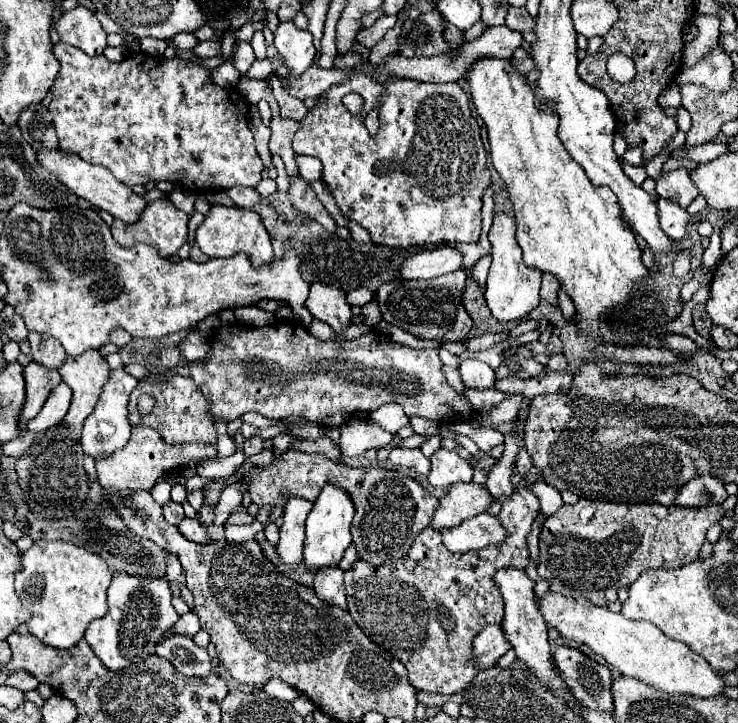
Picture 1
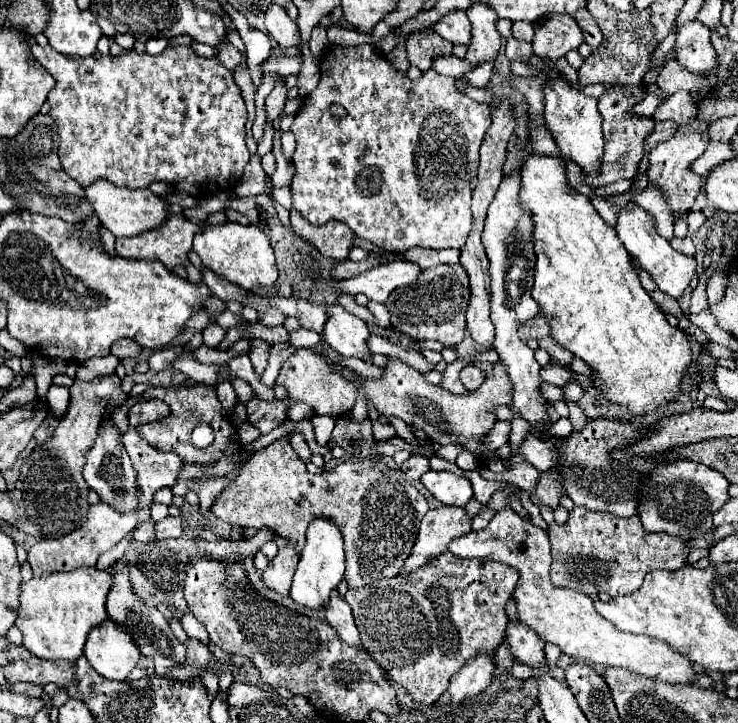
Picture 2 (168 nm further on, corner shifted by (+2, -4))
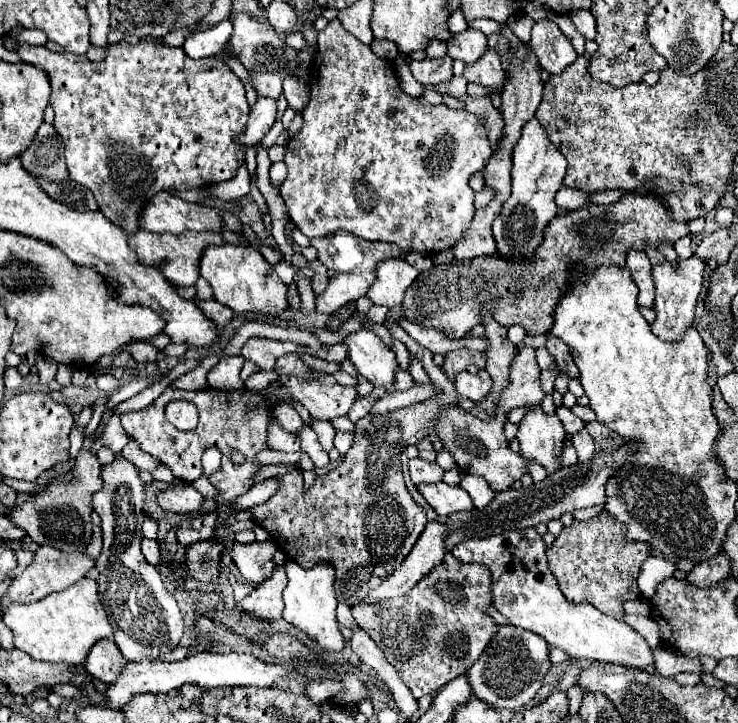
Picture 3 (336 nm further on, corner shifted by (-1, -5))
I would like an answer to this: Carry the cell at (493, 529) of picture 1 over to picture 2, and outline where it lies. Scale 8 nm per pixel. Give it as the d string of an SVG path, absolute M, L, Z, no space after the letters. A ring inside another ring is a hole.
M512 509L498 511L486 529L470 531L468 535L452 539L450 551L462 559L490 559L518 571L520 579L512 593L512 599L516 601L518 621L534 629L542 641L558 645L562 653L582 663L596 663L600 667L624 667L632 673L666 683L694 683L692 663L684 655L678 655L658 639L616 629L614 623L596 613L590 597L574 589L560 589L552 585L552 555L548 533L534 523L518 517Z

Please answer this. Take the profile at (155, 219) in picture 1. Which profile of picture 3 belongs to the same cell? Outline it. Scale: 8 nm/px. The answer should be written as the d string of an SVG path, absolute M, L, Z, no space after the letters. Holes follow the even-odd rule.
M133 232L129 234L129 248L137 254L137 260L145 266L155 266L163 276L177 286L193 286L199 278L199 258L205 246L223 244L223 238L215 232L181 232L181 234L153 234L153 232Z

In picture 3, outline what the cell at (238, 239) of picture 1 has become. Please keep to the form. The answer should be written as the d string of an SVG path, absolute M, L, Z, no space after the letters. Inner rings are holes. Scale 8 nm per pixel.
M221 244L207 246L201 254L201 276L213 286L215 300L229 306L237 314L261 312L265 316L279 316L287 306L287 286L275 276L273 266L251 246Z

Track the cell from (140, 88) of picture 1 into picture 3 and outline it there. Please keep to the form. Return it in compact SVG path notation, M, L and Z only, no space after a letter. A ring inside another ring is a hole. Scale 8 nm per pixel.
M117 42L117 44L111 44L107 56L101 62L91 62L91 60L87 60L87 56L81 56L81 54L51 52L45 46L29 46L29 44L17 44L15 52L19 54L19 58L23 62L35 64L37 68L43 68L49 74L51 90L53 90L49 104L55 110L53 126L59 132L59 136L63 138L69 178L83 184L83 186L87 186L95 194L99 210L113 224L121 224L127 234L139 230L137 228L137 212L145 206L145 202L153 194L157 194L161 190L193 190L193 188L225 182L225 180L231 180L241 166L245 166L245 150L237 142L237 136L241 136L241 132L245 132L245 124L247 124L247 118L249 118L249 104L245 100L243 82L233 74L233 70L225 64L225 60L221 56L209 56L209 58L193 60L193 58L189 58L185 54L183 48L173 48L173 46L163 46L163 44L149 44L149 42L139 42L139 44Z

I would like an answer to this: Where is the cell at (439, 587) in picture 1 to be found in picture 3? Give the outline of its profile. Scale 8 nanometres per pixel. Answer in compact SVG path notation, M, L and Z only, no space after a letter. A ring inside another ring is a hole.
M447 552L443 564L405 596L375 604L359 602L351 612L355 622L377 642L387 662L419 700L465 674L495 636L499 626L487 614L487 608L493 604L491 578L487 566L459 562Z

